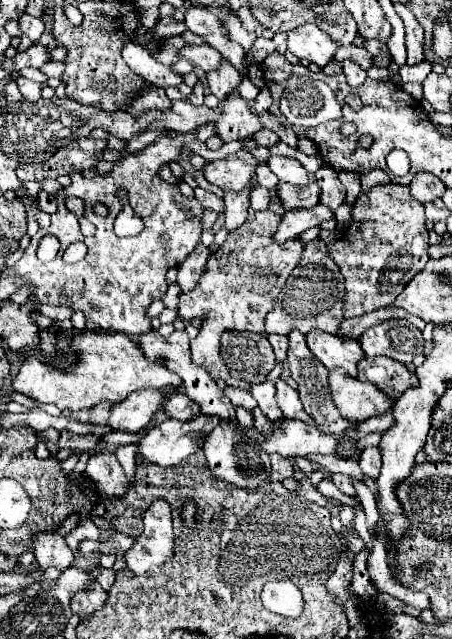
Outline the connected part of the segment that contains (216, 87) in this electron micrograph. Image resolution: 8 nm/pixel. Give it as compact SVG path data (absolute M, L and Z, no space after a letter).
M221 59L219 67L207 73L207 87L217 99L223 99L229 93L233 93L239 83L241 83L241 73L227 59Z

